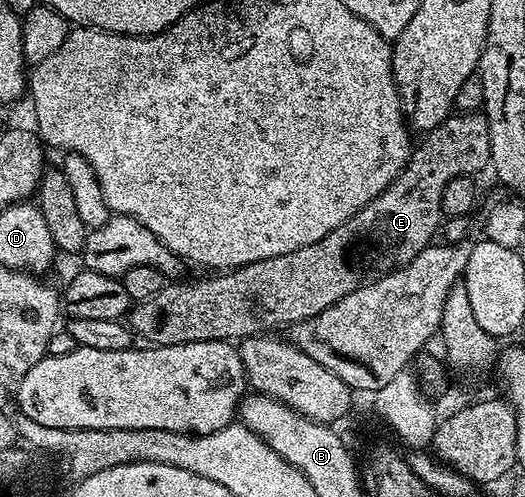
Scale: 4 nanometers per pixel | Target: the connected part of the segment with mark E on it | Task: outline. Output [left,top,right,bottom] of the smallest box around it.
[128,111,490,347]

